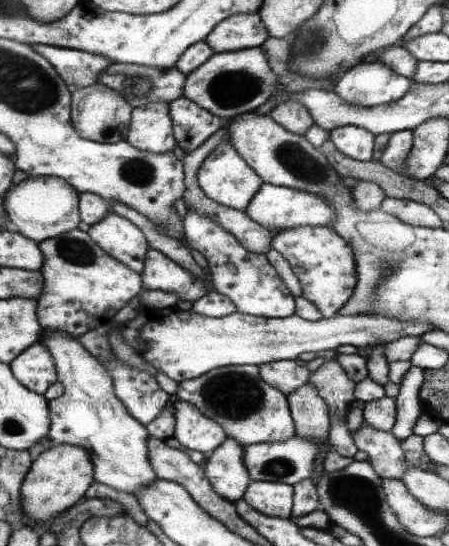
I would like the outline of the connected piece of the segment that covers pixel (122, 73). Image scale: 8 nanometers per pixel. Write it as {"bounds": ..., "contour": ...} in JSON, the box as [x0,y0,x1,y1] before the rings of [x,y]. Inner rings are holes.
{"bounds":[98,63,186,108],"contour":[[[115,63],[108,66],[102,74],[99,74],[98,82],[114,89],[123,96],[123,99],[133,108],[146,106],[150,103],[170,103],[184,96],[186,75],[180,70],[156,69],[146,65],[132,65],[132,63]]]}

